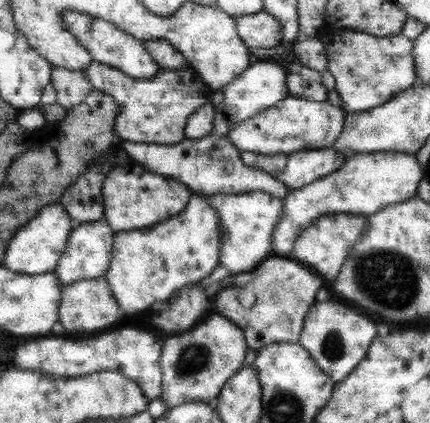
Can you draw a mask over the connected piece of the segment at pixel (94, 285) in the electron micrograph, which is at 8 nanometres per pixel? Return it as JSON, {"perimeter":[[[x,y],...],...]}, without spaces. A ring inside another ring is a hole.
{"perimeter":[[[103,277],[84,279],[62,286],[61,297],[58,307],[59,322],[67,330],[67,334],[79,334],[79,332],[83,334],[83,332],[95,332],[95,330],[107,331],[109,326],[113,326],[123,314]]]}

